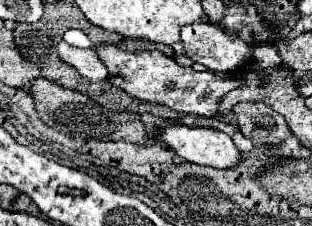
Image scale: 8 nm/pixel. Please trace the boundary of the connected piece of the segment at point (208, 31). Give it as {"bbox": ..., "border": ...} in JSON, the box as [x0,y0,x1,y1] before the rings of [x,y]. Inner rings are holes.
{"bbox":[181,22,251,72],"border":[[[193,22],[181,28],[185,54],[211,72],[231,72],[251,58],[251,44],[237,32],[211,22]]]}

